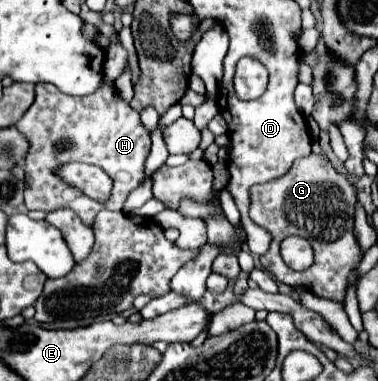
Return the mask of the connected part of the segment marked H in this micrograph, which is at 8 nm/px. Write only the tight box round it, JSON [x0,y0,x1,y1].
[17,78,151,226]

